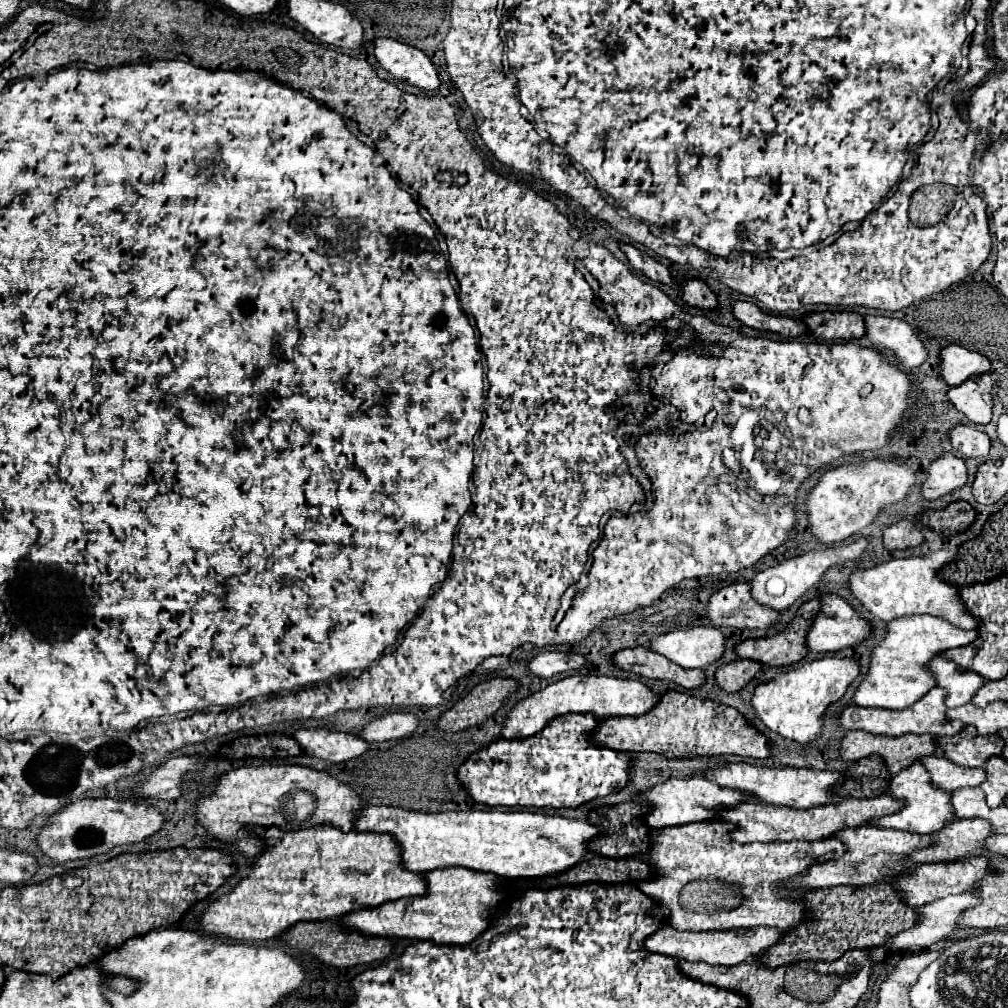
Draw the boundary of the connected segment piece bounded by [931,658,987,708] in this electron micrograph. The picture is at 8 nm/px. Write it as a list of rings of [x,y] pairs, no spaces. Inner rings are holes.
[[[939,658],[935,664],[935,676],[939,676],[939,686],[947,690],[947,708],[957,708],[973,700],[977,690],[987,682],[983,676],[971,670],[961,670],[953,660]]]

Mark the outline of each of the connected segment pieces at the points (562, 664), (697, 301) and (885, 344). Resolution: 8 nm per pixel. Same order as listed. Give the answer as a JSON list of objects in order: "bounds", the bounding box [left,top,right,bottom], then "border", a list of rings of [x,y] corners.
[{"bounds":[527,652,587,678],"border":[[[543,652],[531,660],[527,666],[535,676],[551,678],[555,674],[563,674],[569,670],[579,670],[587,664],[585,656],[575,652]]]},{"bounds":[681,280,719,310],"border":[[[689,280],[685,284],[681,284],[681,292],[683,292],[683,302],[701,308],[701,310],[717,310],[719,302],[717,296],[709,290],[709,286],[703,280]]]},{"bounds":[865,316,929,368],"border":[[[865,316],[865,328],[865,338],[869,338],[875,346],[893,352],[895,358],[907,368],[919,368],[929,358],[927,348],[923,346],[919,336],[903,320]]]}]

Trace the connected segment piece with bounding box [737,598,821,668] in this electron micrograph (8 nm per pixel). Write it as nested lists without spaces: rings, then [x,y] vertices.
[[[809,600],[805,602],[793,622],[783,630],[781,634],[769,636],[769,638],[755,638],[755,640],[743,640],[737,646],[739,658],[757,660],[765,666],[791,666],[799,662],[809,650],[807,650],[807,630],[811,628],[811,622],[817,618],[821,610],[821,600]]]

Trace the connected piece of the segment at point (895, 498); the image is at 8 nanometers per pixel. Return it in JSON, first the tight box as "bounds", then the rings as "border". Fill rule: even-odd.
{"bounds":[807,460,917,544],"border":[[[863,460],[825,472],[807,502],[813,538],[823,544],[833,544],[857,536],[883,508],[905,500],[915,482],[917,478],[911,468],[889,460]]]}

